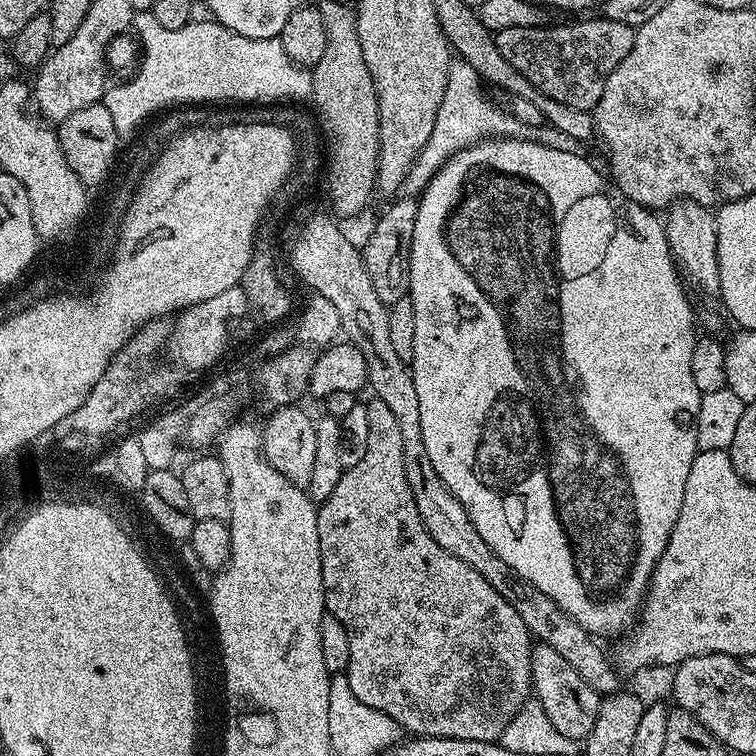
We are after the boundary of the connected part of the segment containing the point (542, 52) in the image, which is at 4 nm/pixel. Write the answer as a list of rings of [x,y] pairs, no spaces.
[[[576,18],[573,24],[556,24],[551,26],[548,24],[539,24],[538,26],[514,26],[507,28],[501,32],[495,33],[498,50],[502,52],[502,57],[506,58],[514,66],[515,70],[523,74],[533,83],[536,89],[544,92],[550,99],[556,99],[560,103],[565,103],[567,107],[576,107],[587,110],[595,109],[597,102],[602,98],[602,90],[606,90],[606,78],[610,78],[610,74],[614,74],[614,70],[622,62],[622,58],[626,58],[626,54],[630,54],[630,46],[634,46],[634,38],[636,37],[636,29],[631,28],[626,22],[614,22],[597,18],[597,20],[584,20],[588,18]]]

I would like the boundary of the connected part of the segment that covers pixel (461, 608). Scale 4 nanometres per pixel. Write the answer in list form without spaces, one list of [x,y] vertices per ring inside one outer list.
[[[372,398],[367,401],[368,418],[370,421],[370,430],[368,431],[366,441],[366,454],[358,461],[358,466],[350,466],[345,468],[343,474],[338,478],[338,486],[334,486],[334,494],[330,494],[330,498],[326,498],[316,510],[318,518],[318,542],[320,543],[320,557],[322,558],[322,582],[324,583],[324,606],[327,615],[338,618],[338,622],[342,622],[342,626],[346,630],[346,635],[350,637],[350,662],[348,663],[348,671],[346,673],[350,682],[350,690],[354,690],[354,698],[358,698],[358,702],[366,702],[366,706],[374,706],[374,710],[382,710],[382,714],[386,714],[390,718],[394,718],[394,722],[398,722],[398,726],[408,734],[416,738],[431,738],[440,736],[444,740],[473,740],[474,742],[496,742],[506,730],[506,726],[510,726],[510,722],[514,718],[514,714],[518,714],[522,710],[522,706],[528,703],[530,693],[533,691],[532,686],[532,649],[534,647],[534,637],[528,631],[526,622],[522,622],[522,614],[518,614],[518,610],[514,610],[514,606],[510,606],[510,602],[506,602],[506,598],[502,598],[502,594],[498,594],[498,590],[494,590],[494,586],[482,578],[482,574],[478,574],[478,570],[474,570],[474,566],[466,566],[466,562],[462,562],[462,558],[454,558],[454,554],[450,554],[446,550],[442,550],[442,546],[438,546],[438,542],[434,542],[434,538],[430,538],[428,529],[422,522],[422,518],[418,514],[418,506],[414,506],[414,494],[410,494],[410,482],[406,482],[406,466],[402,462],[402,433],[398,427],[398,421],[394,418],[394,414],[390,411],[386,402]]]

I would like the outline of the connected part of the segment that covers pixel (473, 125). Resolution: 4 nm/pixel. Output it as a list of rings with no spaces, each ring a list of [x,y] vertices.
[[[465,62],[453,63],[448,69],[446,94],[442,94],[442,106],[438,106],[438,118],[434,118],[434,130],[430,142],[420,152],[420,157],[412,163],[412,169],[404,180],[403,191],[409,197],[419,197],[424,187],[432,181],[432,176],[453,155],[463,148],[485,138],[512,138],[517,135],[520,124],[516,120],[504,120],[504,116],[480,93],[482,77]]]

